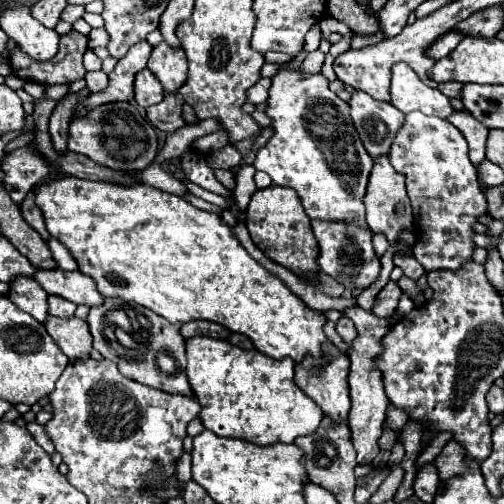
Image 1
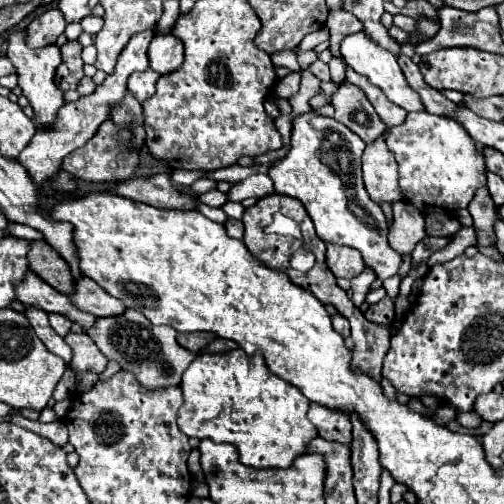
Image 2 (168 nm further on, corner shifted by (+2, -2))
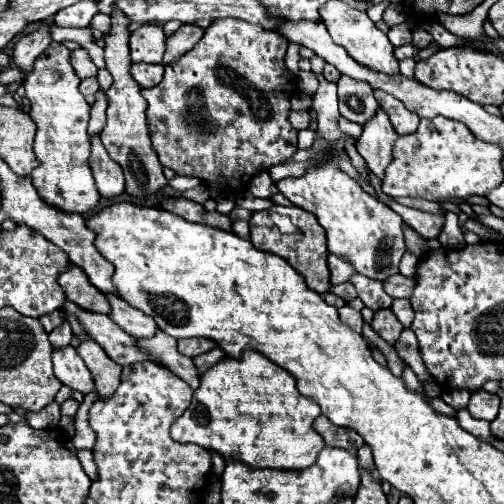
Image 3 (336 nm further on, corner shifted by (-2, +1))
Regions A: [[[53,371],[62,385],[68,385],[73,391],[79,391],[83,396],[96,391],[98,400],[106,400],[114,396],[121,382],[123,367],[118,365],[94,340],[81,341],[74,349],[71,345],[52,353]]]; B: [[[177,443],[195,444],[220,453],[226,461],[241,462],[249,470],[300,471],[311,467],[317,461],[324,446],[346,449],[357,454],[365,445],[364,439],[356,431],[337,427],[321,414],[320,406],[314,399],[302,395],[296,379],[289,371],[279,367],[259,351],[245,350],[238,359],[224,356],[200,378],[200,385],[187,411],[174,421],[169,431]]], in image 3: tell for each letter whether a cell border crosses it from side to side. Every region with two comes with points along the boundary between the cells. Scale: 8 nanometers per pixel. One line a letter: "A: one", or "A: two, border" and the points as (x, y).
A: two, border (76, 349), (76, 353), (89, 370), (95, 390)
B: two, border (321, 414), (312, 425), (325, 445)

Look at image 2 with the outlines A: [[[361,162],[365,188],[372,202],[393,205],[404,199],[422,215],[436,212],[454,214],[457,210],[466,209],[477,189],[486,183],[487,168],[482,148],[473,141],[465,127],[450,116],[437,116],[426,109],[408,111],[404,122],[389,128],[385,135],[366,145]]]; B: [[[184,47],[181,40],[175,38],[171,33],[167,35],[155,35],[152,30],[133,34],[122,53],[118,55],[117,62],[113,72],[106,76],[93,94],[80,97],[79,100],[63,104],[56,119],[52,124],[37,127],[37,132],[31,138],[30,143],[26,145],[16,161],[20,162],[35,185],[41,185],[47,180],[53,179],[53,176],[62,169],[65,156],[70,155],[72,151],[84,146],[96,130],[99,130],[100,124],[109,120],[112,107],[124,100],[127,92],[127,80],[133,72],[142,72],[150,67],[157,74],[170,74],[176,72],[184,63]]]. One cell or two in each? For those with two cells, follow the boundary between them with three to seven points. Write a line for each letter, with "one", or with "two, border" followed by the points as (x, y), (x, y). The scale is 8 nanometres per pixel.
A: two, border (385, 135), (384, 140), (387, 150), (392, 155), (397, 166), (398, 185), (403, 198)
B: two, border (155, 35), (149, 41), (146, 51), (149, 66)

